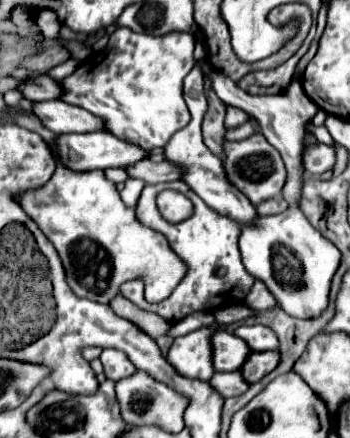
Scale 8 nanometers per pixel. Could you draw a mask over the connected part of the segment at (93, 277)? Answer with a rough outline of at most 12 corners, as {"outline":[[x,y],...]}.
{"outline":[[57,159],[19,203],[77,297],[142,279],[158,303],[187,273],[99,169]]}

